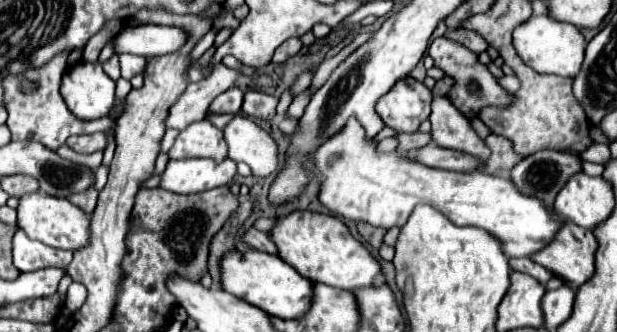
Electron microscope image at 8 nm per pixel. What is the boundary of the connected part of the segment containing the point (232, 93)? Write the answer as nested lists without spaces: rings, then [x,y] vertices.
[[[230,87],[228,91],[220,93],[212,105],[210,105],[210,111],[214,113],[238,113],[240,107],[242,107],[242,99],[244,99],[244,91],[238,89],[238,87]]]

